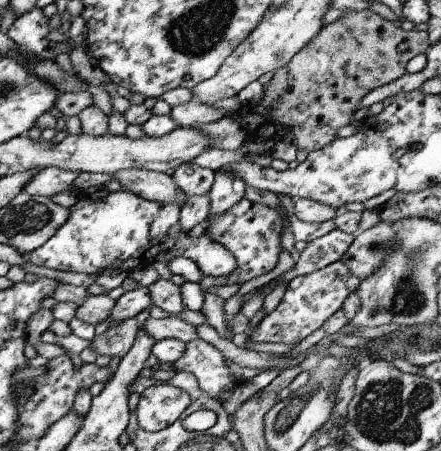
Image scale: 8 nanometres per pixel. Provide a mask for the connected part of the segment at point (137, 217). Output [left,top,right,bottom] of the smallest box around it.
[23,186,236,279]

